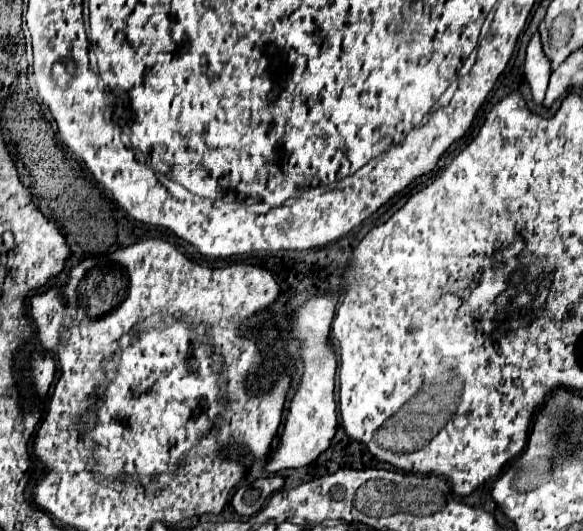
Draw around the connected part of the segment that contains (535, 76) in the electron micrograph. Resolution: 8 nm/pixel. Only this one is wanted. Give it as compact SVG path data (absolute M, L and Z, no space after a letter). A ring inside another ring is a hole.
M535 34L527 46L527 58L525 58L525 78L531 88L531 96L535 104L541 104L545 98L547 82L549 82L551 66L541 50L541 38Z

